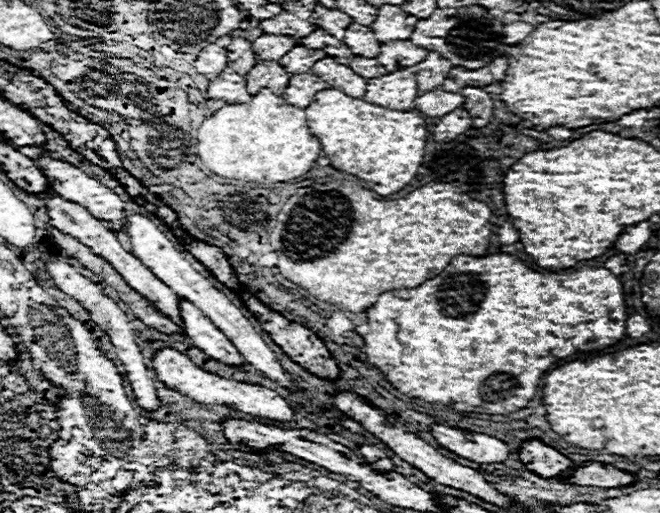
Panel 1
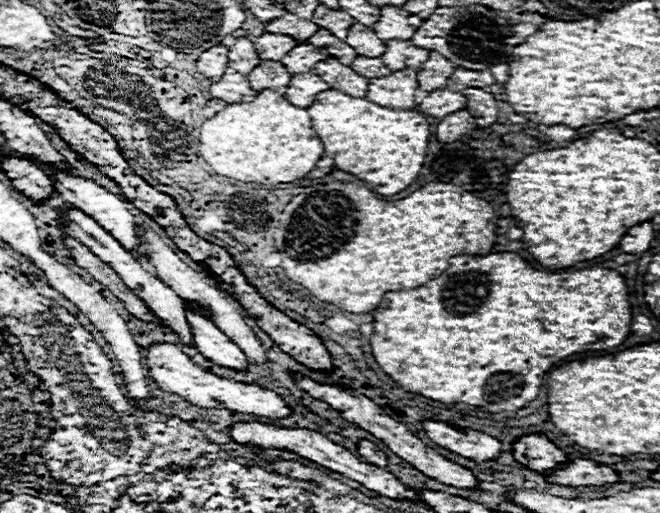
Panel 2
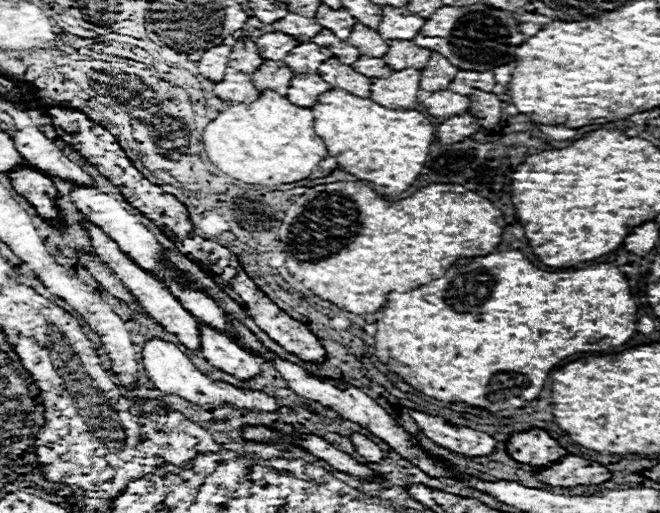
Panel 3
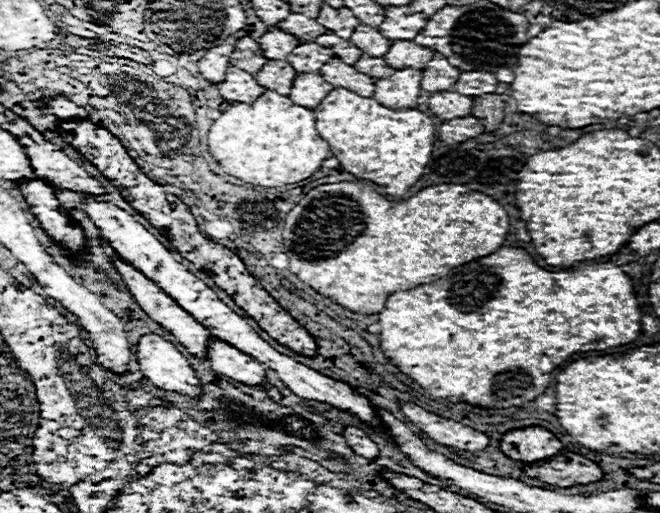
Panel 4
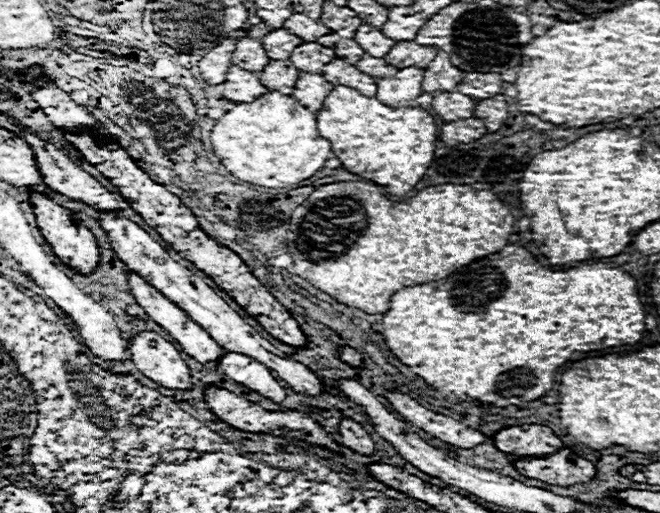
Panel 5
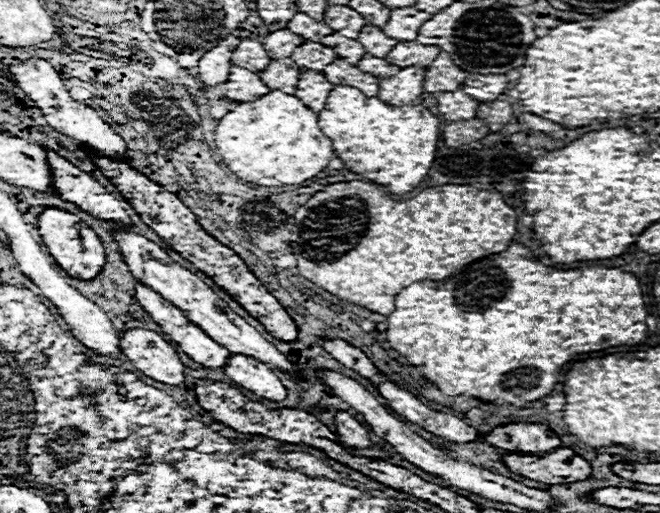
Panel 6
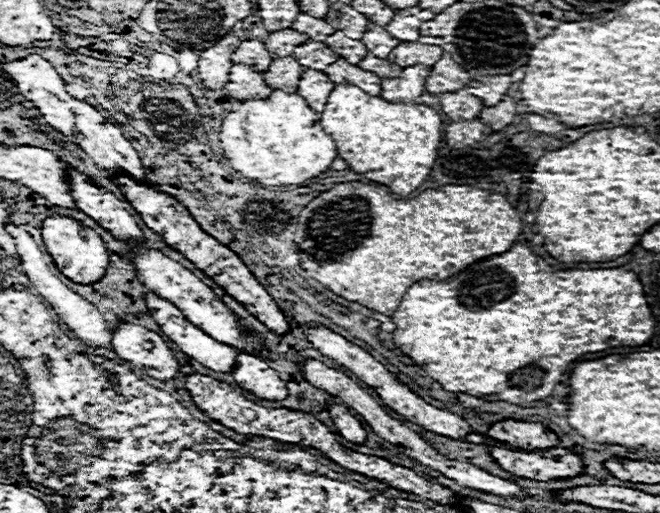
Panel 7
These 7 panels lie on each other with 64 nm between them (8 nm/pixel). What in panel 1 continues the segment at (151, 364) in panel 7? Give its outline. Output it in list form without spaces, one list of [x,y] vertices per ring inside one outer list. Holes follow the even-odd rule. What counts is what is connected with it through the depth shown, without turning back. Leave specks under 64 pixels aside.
[[[164,348],[164,350],[156,352],[152,364],[154,364],[154,370],[158,372],[158,378],[166,386],[170,386],[170,388],[174,388],[174,390],[190,396],[192,400],[196,400],[200,404],[226,404],[226,406],[236,408],[240,412],[246,412],[246,414],[252,414],[252,416],[260,416],[260,418],[278,420],[278,422],[290,422],[290,420],[294,420],[294,410],[274,390],[258,386],[258,384],[234,384],[234,380],[222,380],[220,376],[214,376],[214,374],[210,374],[210,372],[200,370],[198,366],[194,366],[178,350]]]

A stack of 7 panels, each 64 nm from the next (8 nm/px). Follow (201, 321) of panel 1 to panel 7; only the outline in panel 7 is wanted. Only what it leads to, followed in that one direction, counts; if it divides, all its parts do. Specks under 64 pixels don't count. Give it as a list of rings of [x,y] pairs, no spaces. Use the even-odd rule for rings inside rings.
[[[238,354],[238,360],[232,368],[232,376],[240,388],[252,392],[264,400],[284,400],[288,396],[286,384],[278,378],[278,374],[258,356]]]

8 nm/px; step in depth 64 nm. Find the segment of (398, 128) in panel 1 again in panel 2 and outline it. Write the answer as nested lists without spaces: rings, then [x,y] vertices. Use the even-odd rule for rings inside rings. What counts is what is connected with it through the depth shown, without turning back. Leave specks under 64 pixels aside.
[[[326,90],[316,96],[308,114],[314,132],[324,144],[324,156],[332,158],[338,170],[368,182],[372,190],[382,196],[398,194],[410,186],[424,164],[430,124],[424,114],[416,110],[390,110],[366,98],[354,98],[340,90]]]

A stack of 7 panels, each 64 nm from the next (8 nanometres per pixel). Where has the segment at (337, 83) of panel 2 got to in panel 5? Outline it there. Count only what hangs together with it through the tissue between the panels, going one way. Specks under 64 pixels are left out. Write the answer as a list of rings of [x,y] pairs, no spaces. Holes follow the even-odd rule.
[[[334,58],[326,66],[322,66],[322,76],[334,86],[350,86],[364,96],[376,94],[376,78],[356,70],[356,66],[346,64],[342,58]]]

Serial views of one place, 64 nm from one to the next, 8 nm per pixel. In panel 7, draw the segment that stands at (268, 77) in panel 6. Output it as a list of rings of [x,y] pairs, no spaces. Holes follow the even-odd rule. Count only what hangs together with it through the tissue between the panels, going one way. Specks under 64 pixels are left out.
[[[286,56],[286,58],[272,60],[270,68],[266,72],[262,72],[262,76],[264,76],[266,84],[270,84],[272,90],[296,92],[302,72],[304,72],[304,66],[300,66],[292,56]]]

